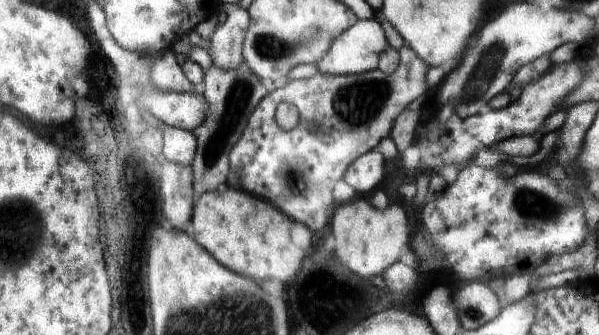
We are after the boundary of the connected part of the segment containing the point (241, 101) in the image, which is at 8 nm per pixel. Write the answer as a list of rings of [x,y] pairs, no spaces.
[[[243,61],[236,70],[220,70],[212,65],[208,68],[203,82],[204,100],[208,112],[204,122],[192,131],[196,137],[197,147],[192,161],[192,180],[196,196],[206,191],[214,191],[226,186],[230,172],[229,154],[246,128],[248,119],[260,100],[266,95],[266,88],[256,74]]]

